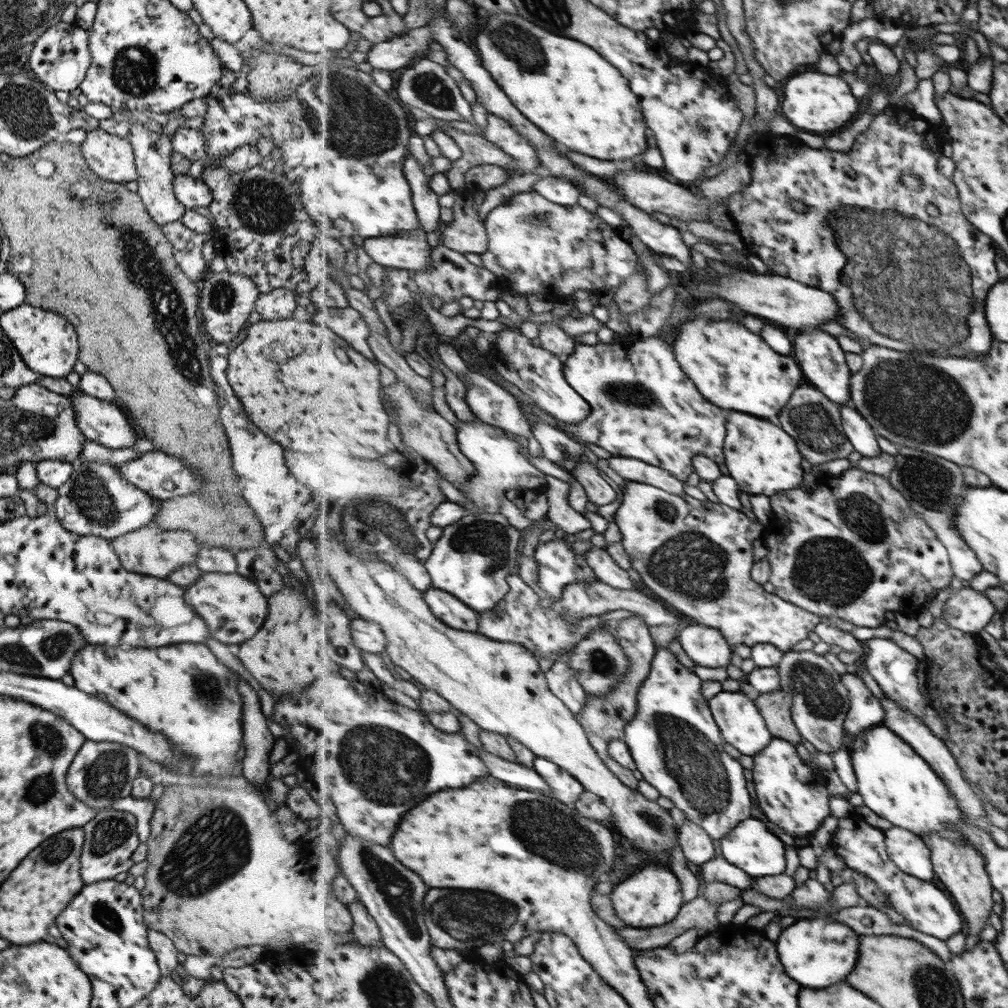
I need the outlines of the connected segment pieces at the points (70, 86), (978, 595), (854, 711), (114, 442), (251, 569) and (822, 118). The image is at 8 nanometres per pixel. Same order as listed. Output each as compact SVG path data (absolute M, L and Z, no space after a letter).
M59 21L50 25L49 29L43 32L33 44L31 54L27 58L29 70L51 91L63 90L68 93L78 87L91 64L91 57L87 50L89 44L87 38L89 38L87 32L78 28L74 23L65 24Z
M965 587L949 597L942 612L949 626L977 634L983 630L996 611L983 592Z
M845 673L842 683L849 689L850 709L844 722L844 730L850 736L852 745L854 740L866 730L883 724L886 709L881 700L873 696L873 692L865 686L860 675Z
M73 393L67 398L74 406L76 425L86 440L117 450L131 448L138 439L127 414L116 403L102 401L84 393Z
M267 545L258 550L239 550L234 555L236 573L253 581L259 592L267 598L283 587L280 574L276 571L277 558Z
M805 72L789 78L785 86L785 100L781 104L783 114L799 128L811 132L829 132L847 126L857 118L861 104L853 96L849 84L839 76L827 76L821 72Z

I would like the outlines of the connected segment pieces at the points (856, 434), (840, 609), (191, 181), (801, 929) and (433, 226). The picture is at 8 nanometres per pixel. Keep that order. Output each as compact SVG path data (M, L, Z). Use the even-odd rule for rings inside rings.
M843 405L841 412L846 435L854 444L856 451L867 458L879 456L883 450L870 421L856 407Z
M851 466L847 472L841 476L833 477L828 481L819 481L813 488L809 486L799 486L797 490L791 492L779 492L779 495L771 497L771 503L775 517L779 521L779 529L769 529L765 534L764 544L769 549L766 557L770 562L772 573L770 582L774 585L774 593L783 600L791 601L796 606L814 613L821 617L839 617L857 627L865 627L867 631L877 628L885 623L885 612L889 610L903 610L903 608L917 608L925 604L927 596L933 594L935 590L949 587L951 580L955 578L954 568L951 564L950 553L943 542L937 537L937 533L925 523L925 519L919 517L915 510L911 509L911 504L907 501L895 486L891 485L889 477L865 472L862 468Z
M175 175L172 180L172 191L179 204L185 209L196 206L207 206L212 199L209 187L201 180L189 175Z
M818 917L799 919L795 921L787 921L786 927L781 932L776 941L780 960L787 974L797 980L802 988L827 988L827 986L833 986L837 982L843 982L847 980L847 976L855 970L857 962L859 962L859 936L855 933L855 930L843 922L830 917Z
M413 155L406 158L406 177L414 192L414 207L418 212L422 226L427 232L440 233L445 227L441 220L442 207L439 206L439 195L429 188L430 176L425 176L423 165Z

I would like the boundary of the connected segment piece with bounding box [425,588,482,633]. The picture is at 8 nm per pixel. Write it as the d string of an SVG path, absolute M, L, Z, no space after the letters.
M429 589L425 592L425 599L435 616L451 628L477 633L482 626L481 614L450 592Z

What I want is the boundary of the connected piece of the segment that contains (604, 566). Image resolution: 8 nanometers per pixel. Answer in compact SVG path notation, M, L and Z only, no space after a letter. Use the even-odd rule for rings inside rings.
M591 545L591 549L584 555L592 570L597 573L598 580L619 590L637 590L637 578L632 570L623 570L605 549Z

